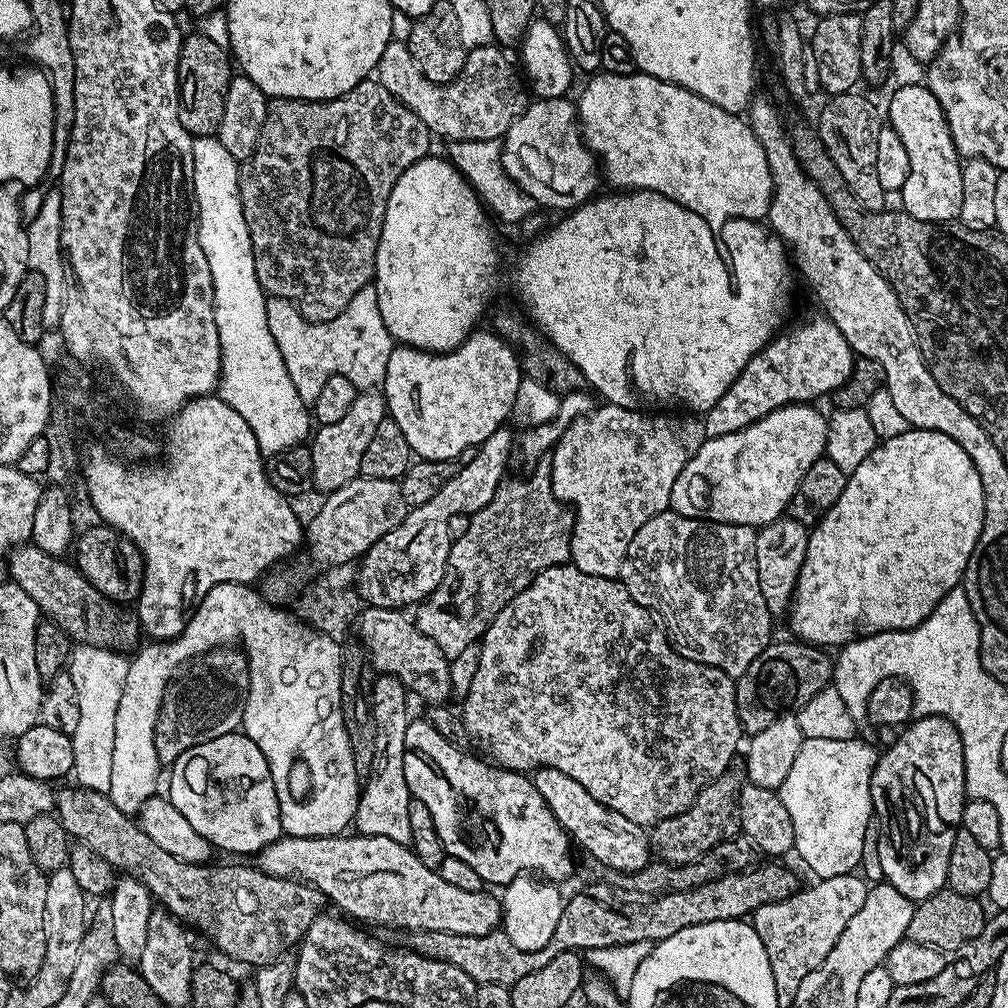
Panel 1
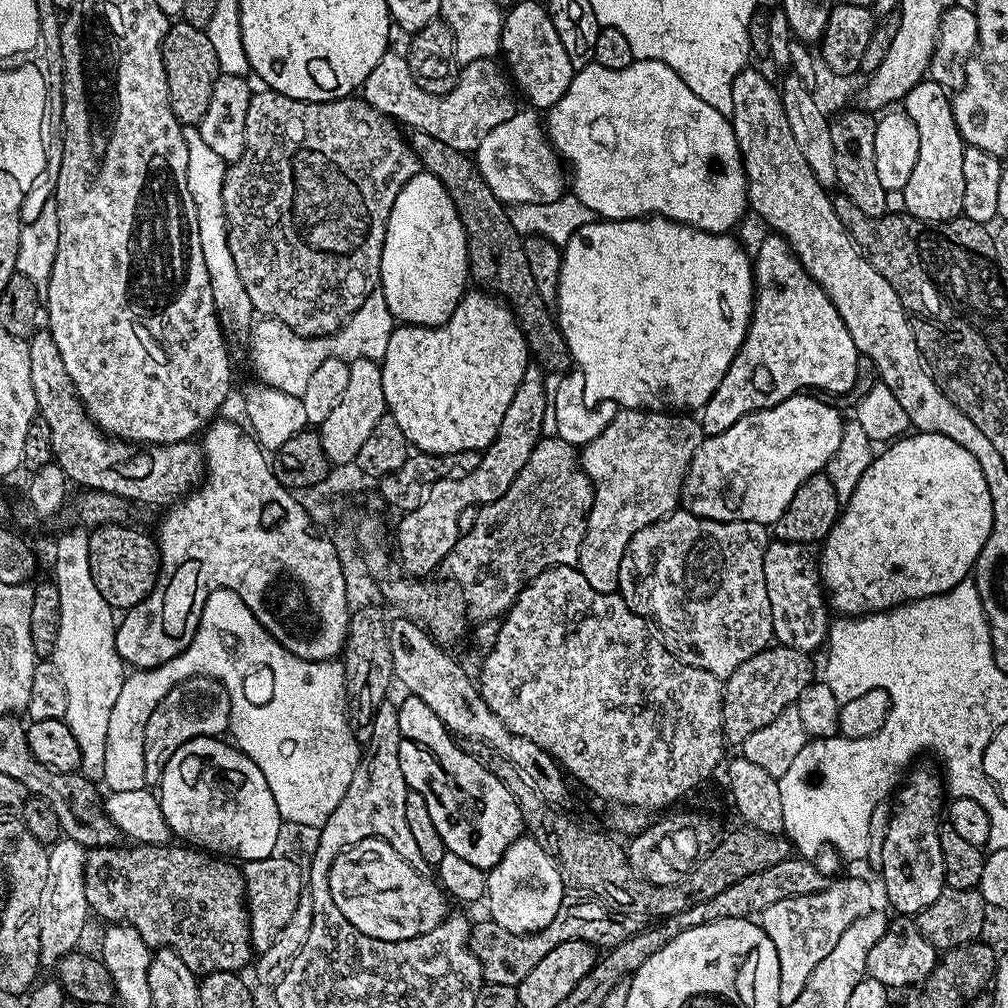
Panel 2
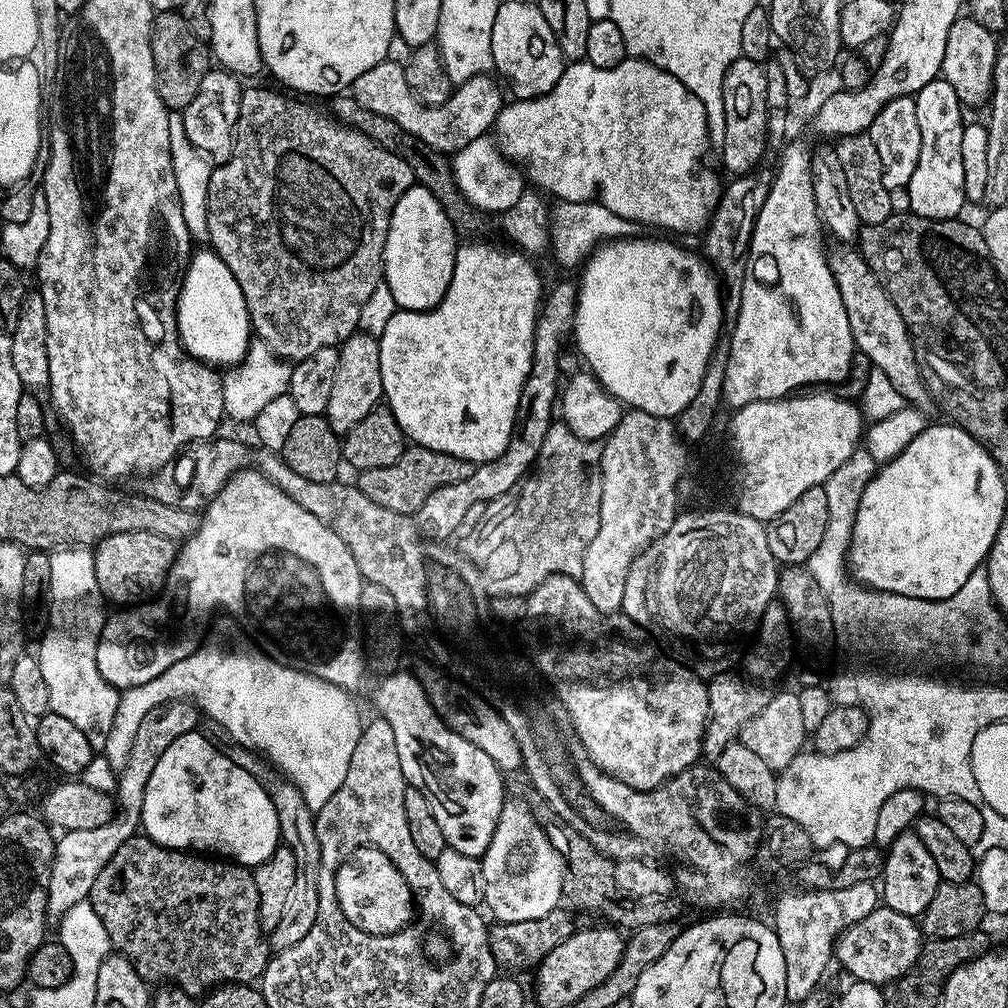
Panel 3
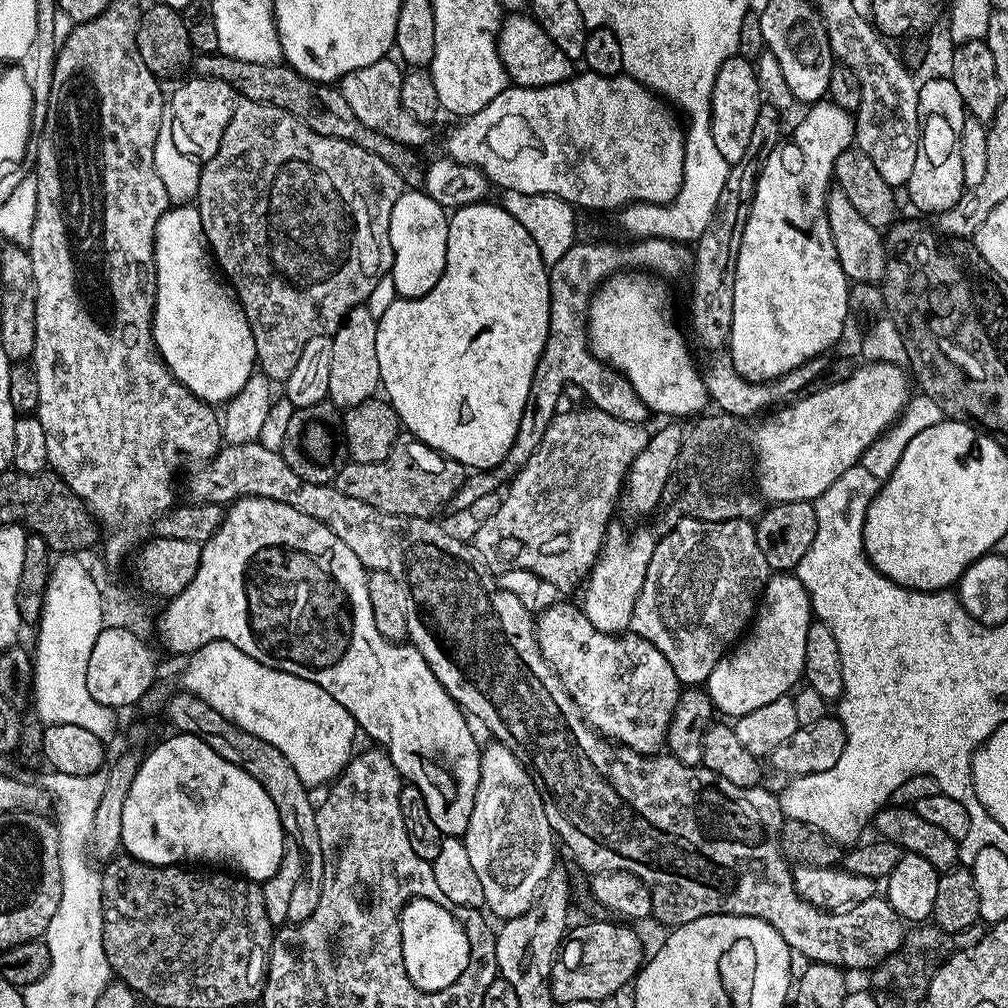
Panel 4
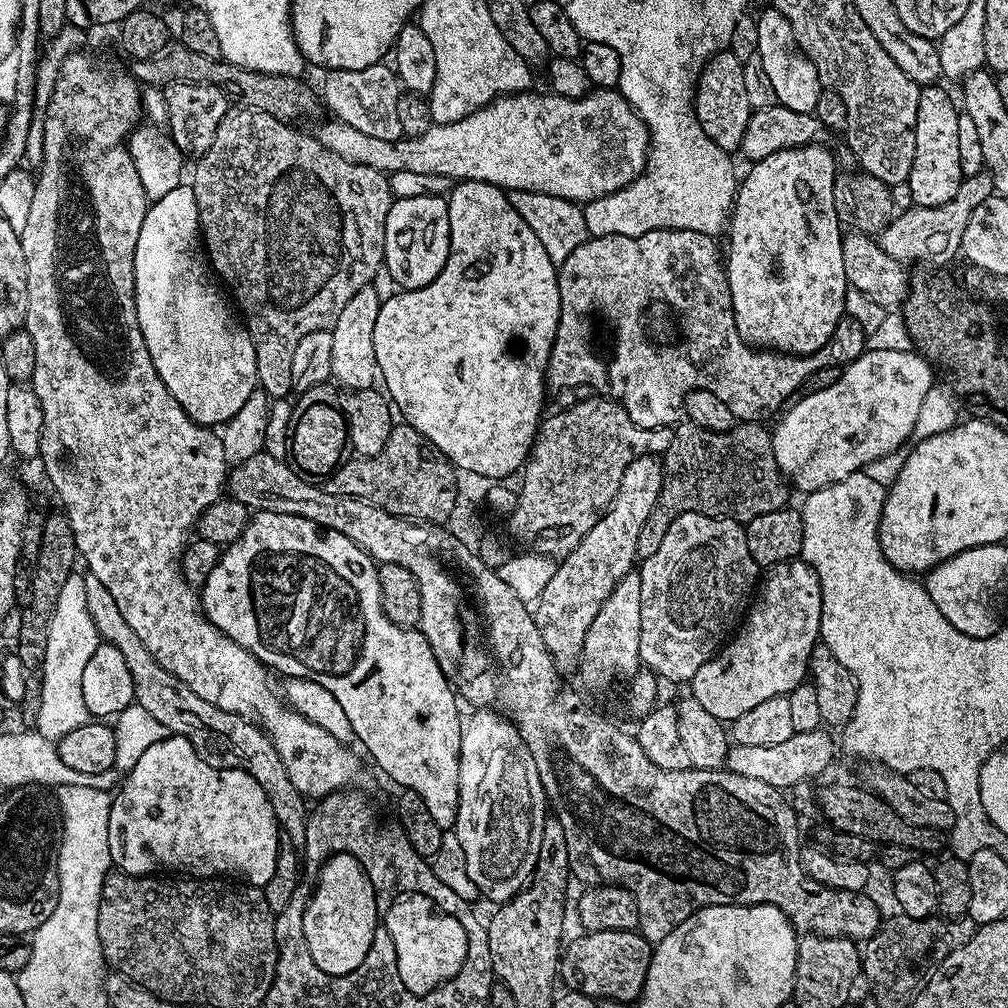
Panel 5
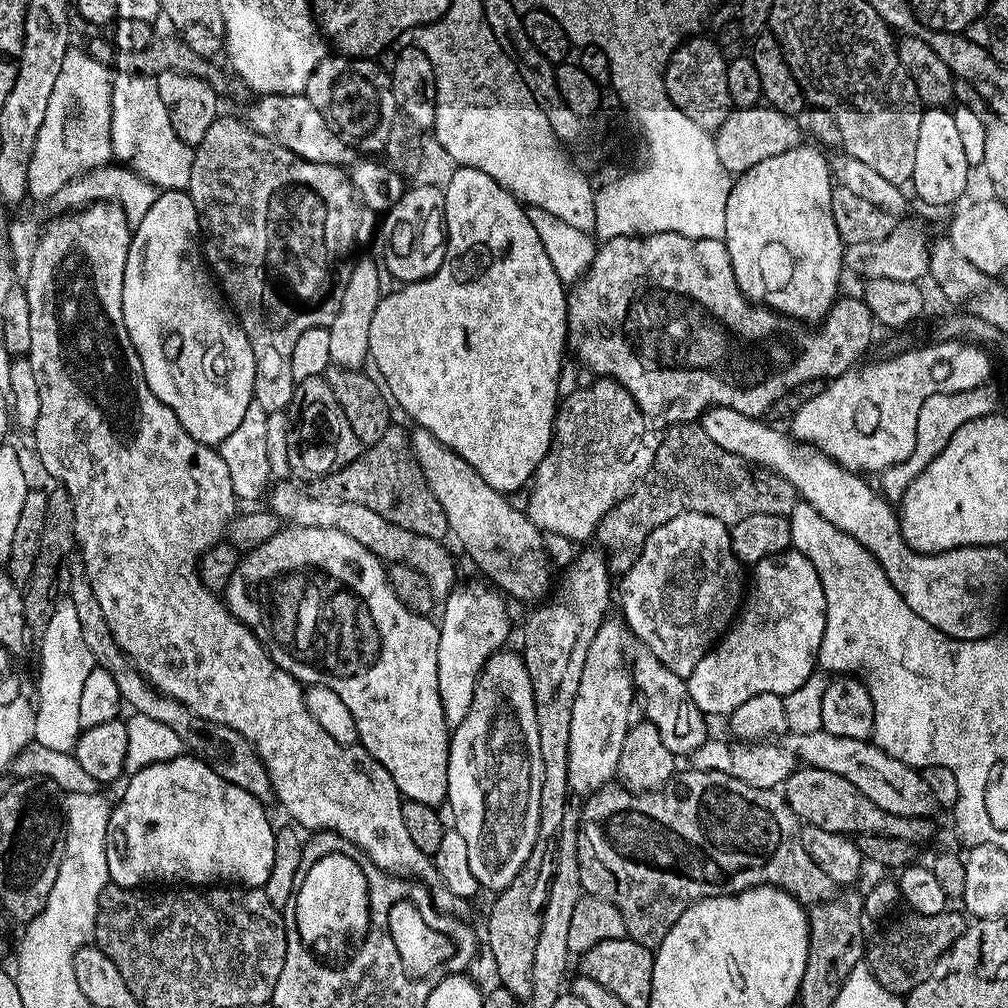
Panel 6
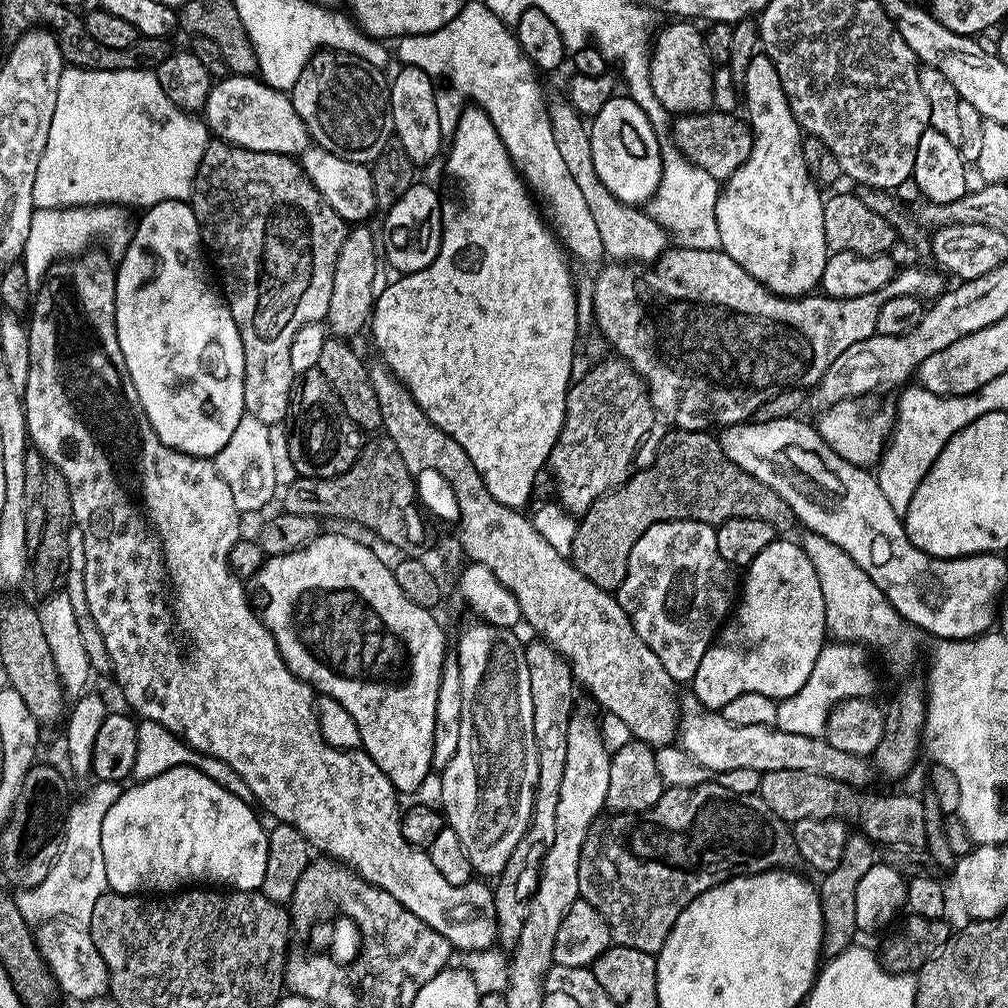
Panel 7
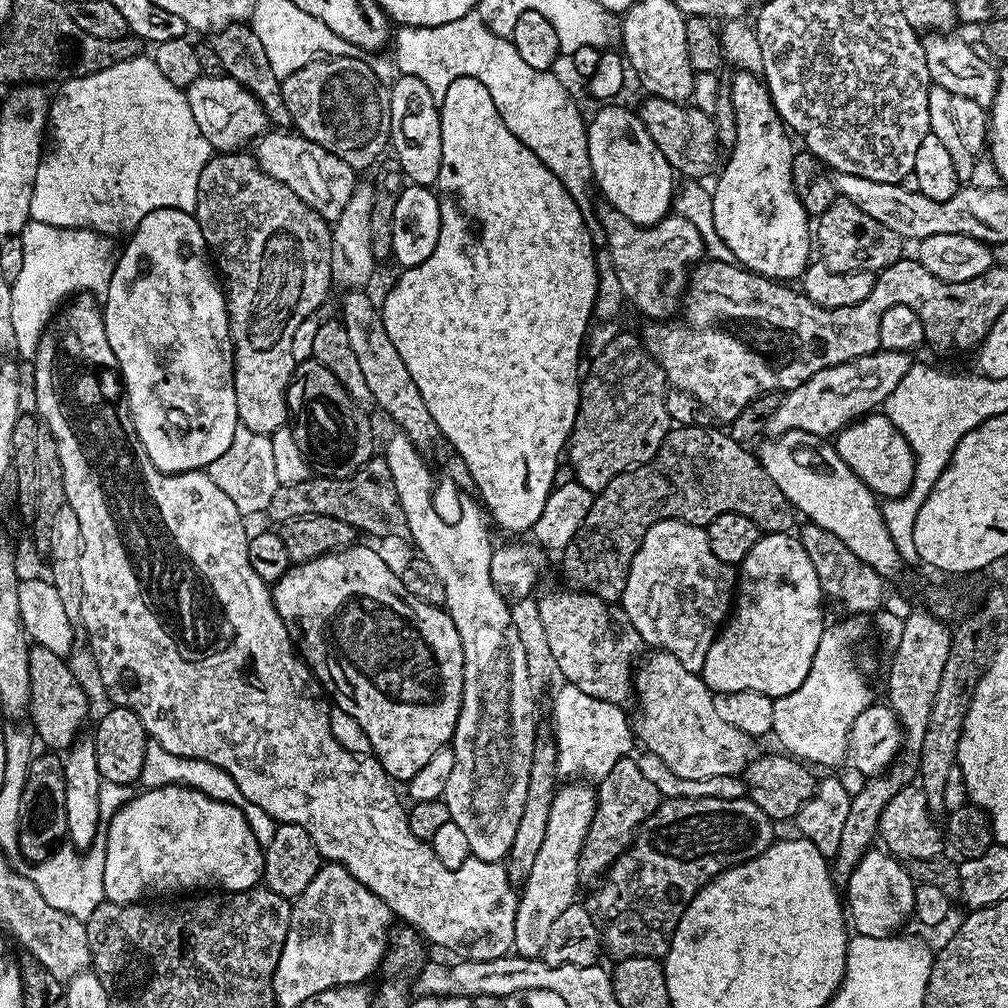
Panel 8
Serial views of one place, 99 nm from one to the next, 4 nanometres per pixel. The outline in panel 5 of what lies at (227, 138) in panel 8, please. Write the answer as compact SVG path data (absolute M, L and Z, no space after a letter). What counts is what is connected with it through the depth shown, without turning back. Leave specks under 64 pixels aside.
M596 88L578 98L555 94L543 96L536 91L498 96L458 122L433 123L432 128L421 136L399 140L370 138L370 134L362 134L362 130L354 130L354 126L346 126L335 118L328 118L320 129L315 129L314 135L322 142L322 146L326 146L326 150L334 150L334 154L342 158L365 164L385 174L438 174L453 182L477 180L505 190L541 192L575 202L609 196L644 175L650 147L648 128L619 90Z

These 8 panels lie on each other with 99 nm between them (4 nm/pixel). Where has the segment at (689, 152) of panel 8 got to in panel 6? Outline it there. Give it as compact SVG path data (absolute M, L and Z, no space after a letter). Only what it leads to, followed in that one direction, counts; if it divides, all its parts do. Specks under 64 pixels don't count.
M755 106L753 108L736 108L728 113L726 122L715 129L714 141L718 162L730 174L739 174L758 166L758 162L766 162L766 158L774 158L774 154L786 154L786 150L801 147L802 127L795 115L787 116L779 112L776 106Z

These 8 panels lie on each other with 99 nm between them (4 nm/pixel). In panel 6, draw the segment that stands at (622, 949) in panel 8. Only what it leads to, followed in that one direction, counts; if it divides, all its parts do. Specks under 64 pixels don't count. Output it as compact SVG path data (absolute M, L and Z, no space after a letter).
M681 771L673 776L664 787L656 789L655 792L630 792L623 786L599 788L597 792L591 793L583 801L583 804L585 803L584 809L579 809L576 853L582 874L582 886L587 895L609 900L614 902L614 906L618 906L618 910L622 914L622 922L626 922L627 939L653 950L659 948L662 938L666 938L666 934L670 934L674 922L678 922L678 918L682 918L684 911L692 904L705 900L707 896L733 896L739 892L767 884L772 888L781 888L783 892L788 892L805 906L821 904L837 895L837 884L815 864L814 858L810 858L810 854L806 854L806 846L802 846L802 838L800 837L802 822L788 809L788 804L779 791L759 788L758 786L746 786L746 782L742 782L738 778L730 778L730 774L722 774L721 772L687 771Z

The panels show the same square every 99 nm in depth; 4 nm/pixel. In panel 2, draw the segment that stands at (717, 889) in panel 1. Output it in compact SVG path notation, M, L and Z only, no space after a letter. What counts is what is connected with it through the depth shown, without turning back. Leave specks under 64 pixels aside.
M578 898L582 900L569 899L554 914L554 922L537 932L530 932L527 936L519 936L506 926L498 926L490 918L484 918L481 924L473 923L466 936L466 943L478 958L478 962L484 971L484 979L490 984L520 984L554 946L562 946L562 942L590 942L595 944L597 949L607 950L626 942L628 938L636 935L642 928L641 921L635 916L619 912L615 907L601 902L595 898Z

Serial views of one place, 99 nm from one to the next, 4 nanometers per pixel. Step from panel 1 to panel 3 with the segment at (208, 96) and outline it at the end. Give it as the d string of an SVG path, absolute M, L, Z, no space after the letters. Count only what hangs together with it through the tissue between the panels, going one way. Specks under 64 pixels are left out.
M179 11L159 13L152 21L150 50L154 54L154 74L158 94L170 110L183 110L190 106L202 78L210 71L210 48L205 41L194 38L190 26L180 17Z

